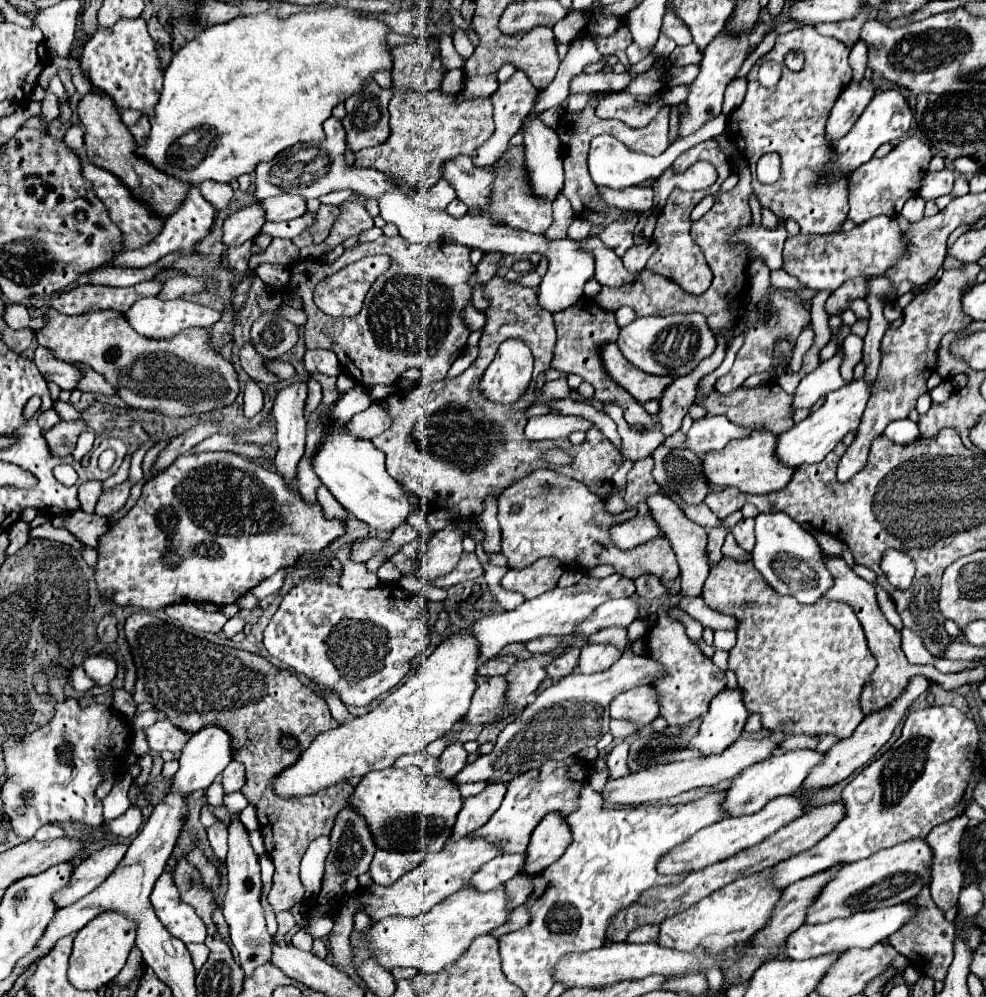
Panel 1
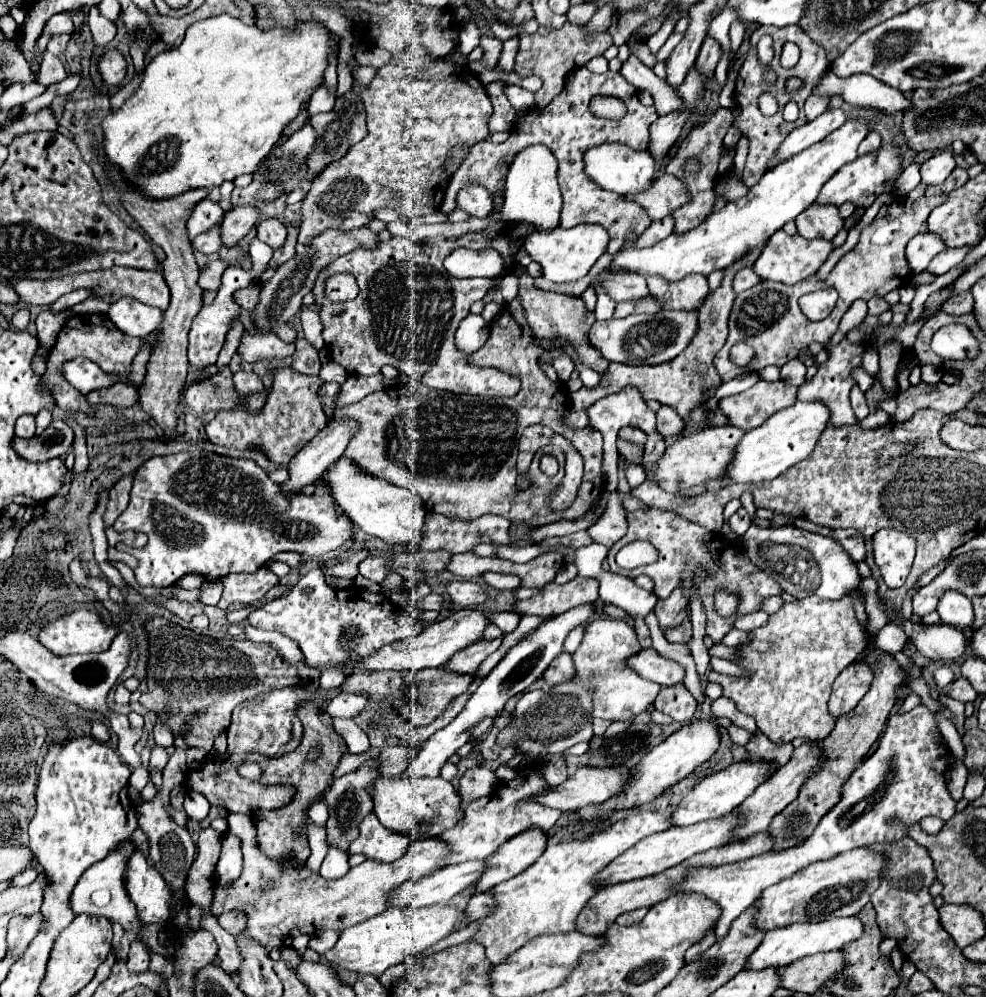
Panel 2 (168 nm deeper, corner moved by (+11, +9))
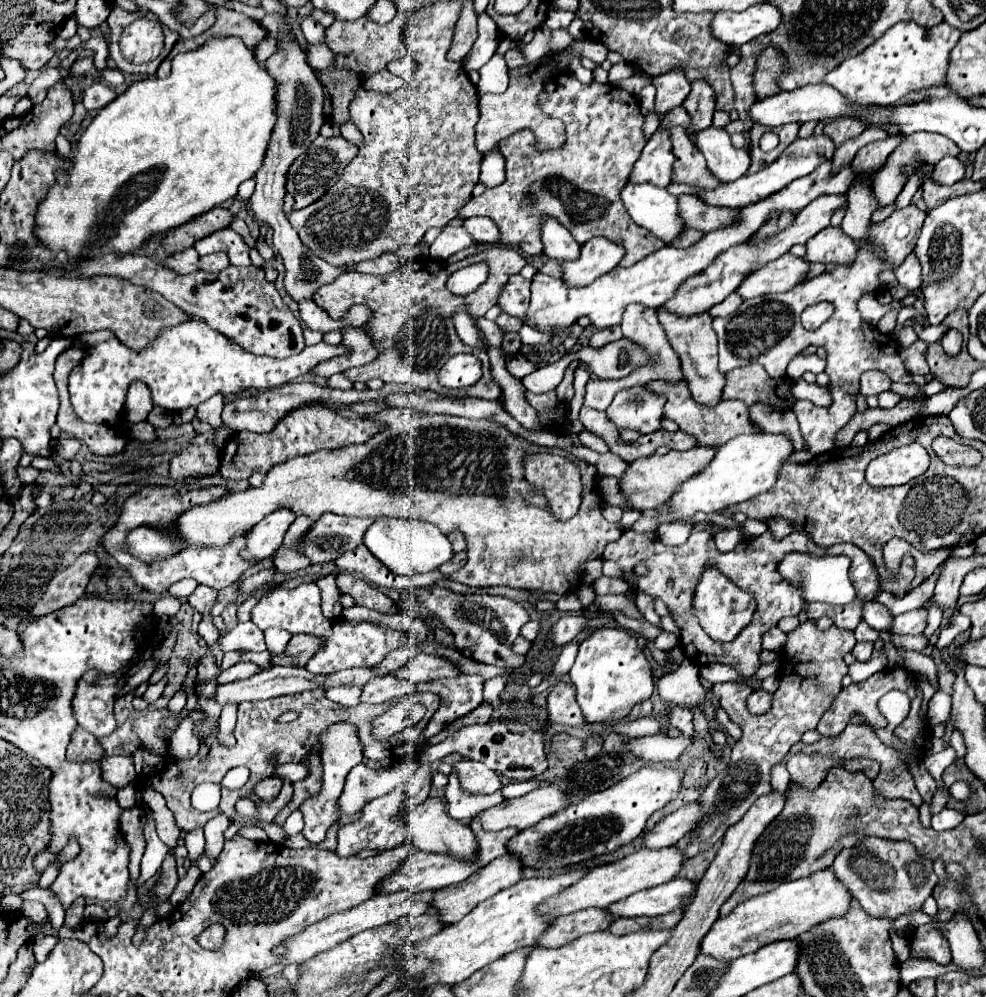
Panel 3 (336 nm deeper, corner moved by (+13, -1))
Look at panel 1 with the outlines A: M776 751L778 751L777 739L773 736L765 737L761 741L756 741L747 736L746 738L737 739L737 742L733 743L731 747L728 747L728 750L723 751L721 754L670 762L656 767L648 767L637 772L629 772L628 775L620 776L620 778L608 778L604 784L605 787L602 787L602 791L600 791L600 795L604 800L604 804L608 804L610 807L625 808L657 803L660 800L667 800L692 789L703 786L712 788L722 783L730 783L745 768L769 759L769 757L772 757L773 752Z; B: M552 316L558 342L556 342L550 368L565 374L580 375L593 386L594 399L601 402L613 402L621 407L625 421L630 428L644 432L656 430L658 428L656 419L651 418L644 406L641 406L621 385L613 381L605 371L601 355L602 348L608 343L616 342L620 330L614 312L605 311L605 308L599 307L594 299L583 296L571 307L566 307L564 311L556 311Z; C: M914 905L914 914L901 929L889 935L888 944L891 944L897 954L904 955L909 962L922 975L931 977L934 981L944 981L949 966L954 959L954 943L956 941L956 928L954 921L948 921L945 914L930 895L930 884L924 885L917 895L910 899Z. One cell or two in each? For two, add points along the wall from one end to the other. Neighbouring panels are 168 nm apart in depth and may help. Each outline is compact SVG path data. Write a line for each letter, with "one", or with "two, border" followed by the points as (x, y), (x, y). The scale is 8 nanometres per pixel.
A: one
B: one
C: one

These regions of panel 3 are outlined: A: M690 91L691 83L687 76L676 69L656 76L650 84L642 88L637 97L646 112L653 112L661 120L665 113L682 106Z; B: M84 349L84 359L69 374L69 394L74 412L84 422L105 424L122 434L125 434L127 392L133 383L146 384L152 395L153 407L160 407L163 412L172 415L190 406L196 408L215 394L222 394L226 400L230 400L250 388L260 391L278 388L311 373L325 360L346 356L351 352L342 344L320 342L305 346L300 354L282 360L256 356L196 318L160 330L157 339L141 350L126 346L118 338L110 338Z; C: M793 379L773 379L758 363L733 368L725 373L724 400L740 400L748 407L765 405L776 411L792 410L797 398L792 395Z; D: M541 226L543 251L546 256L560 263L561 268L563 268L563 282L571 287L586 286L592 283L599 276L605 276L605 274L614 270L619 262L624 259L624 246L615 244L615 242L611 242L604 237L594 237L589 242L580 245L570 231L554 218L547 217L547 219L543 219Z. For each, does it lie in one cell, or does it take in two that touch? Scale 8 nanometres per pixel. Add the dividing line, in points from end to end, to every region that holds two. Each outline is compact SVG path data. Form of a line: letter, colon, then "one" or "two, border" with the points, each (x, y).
A: two, border (652, 83), (655, 89), (652, 111)
B: one
C: one
D: two, border (581, 245), (575, 259), (558, 262)

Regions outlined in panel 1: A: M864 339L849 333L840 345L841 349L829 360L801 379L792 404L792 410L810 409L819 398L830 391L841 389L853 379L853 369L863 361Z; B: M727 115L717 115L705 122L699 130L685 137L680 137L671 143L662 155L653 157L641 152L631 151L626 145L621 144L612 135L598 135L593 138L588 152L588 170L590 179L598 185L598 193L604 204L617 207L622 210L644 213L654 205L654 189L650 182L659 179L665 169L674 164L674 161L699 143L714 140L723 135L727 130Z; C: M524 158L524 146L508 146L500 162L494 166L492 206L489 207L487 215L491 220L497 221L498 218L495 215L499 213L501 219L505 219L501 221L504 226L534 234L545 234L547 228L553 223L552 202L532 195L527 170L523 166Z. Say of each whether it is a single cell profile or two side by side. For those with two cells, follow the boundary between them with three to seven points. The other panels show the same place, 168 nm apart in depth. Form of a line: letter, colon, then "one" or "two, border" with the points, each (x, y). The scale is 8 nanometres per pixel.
A: two, border (841, 349), (843, 360), (838, 370), (841, 377), (848, 382)
B: two, border (649, 183), (628, 186), (623, 189), (611, 189), (608, 186), (598, 187)
C: one

